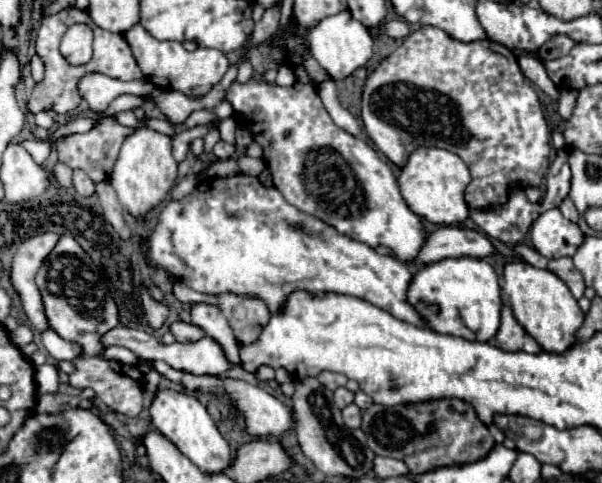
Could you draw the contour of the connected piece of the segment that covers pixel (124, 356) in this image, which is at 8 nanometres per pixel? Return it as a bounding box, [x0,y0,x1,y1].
[112,347,138,365]

